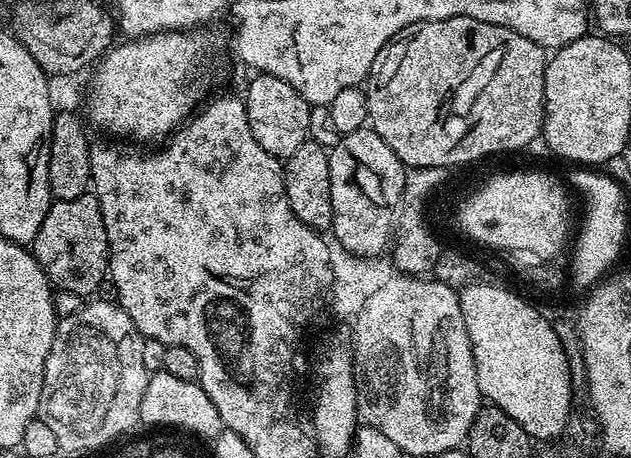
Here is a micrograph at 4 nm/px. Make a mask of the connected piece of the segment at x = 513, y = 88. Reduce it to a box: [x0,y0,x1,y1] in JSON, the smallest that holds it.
[364,16,547,170]

